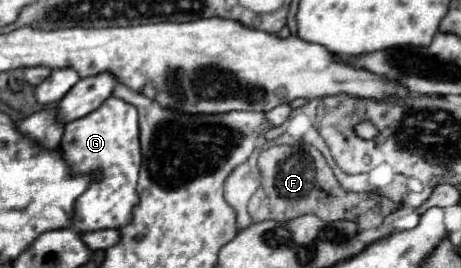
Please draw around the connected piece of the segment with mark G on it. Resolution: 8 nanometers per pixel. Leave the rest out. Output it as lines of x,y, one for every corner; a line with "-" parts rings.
107,98
99,110
65,124
65,134
59,150
73,174
103,174
101,180
95,180
89,190
77,200
75,206
75,222
73,228
77,232
119,228
131,220
131,210
137,202
137,174
141,166
141,150
139,150
139,122
135,106
123,102
121,98

